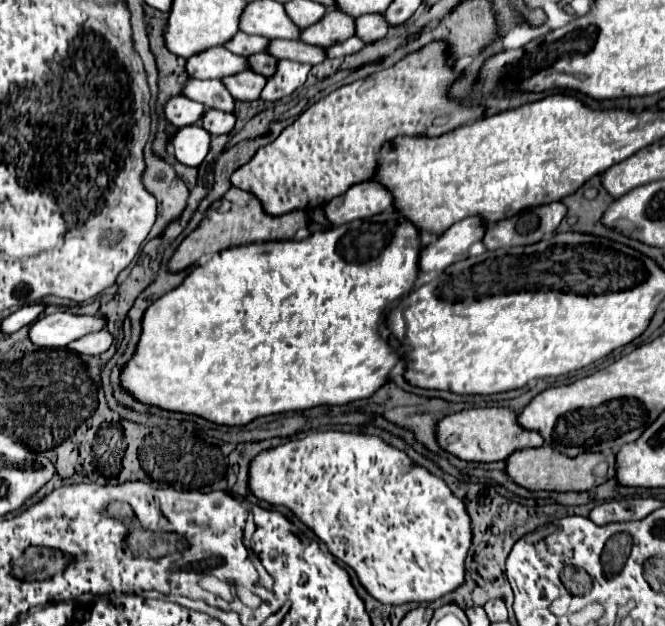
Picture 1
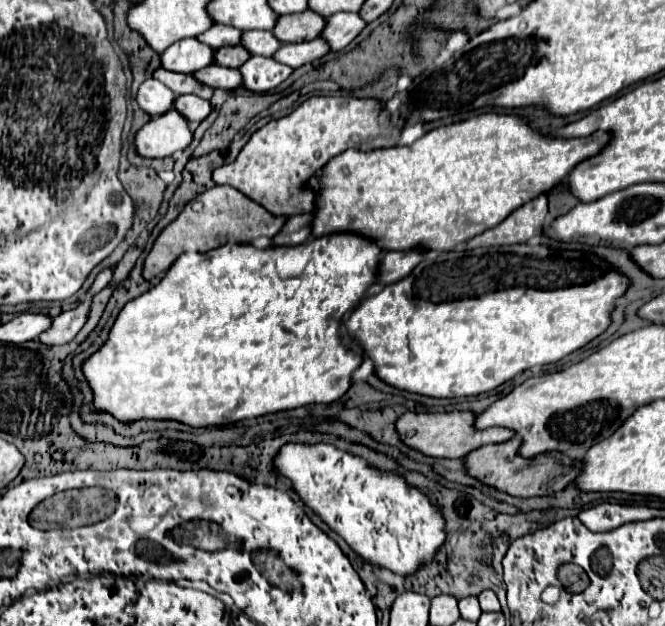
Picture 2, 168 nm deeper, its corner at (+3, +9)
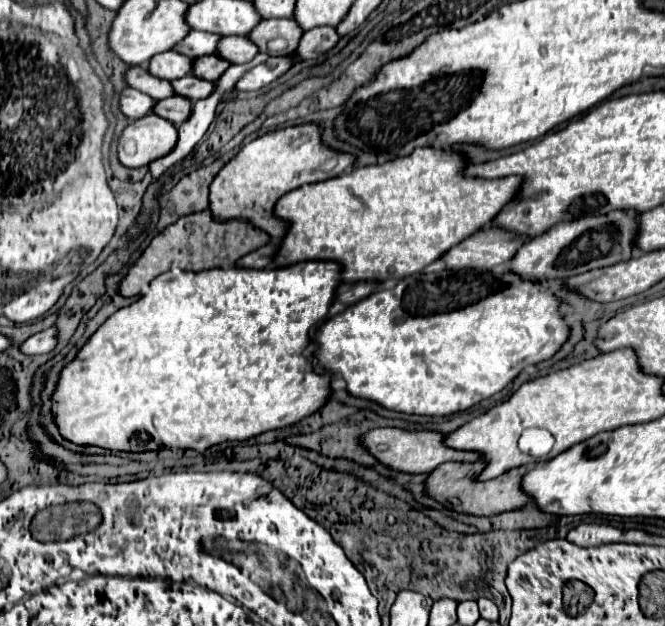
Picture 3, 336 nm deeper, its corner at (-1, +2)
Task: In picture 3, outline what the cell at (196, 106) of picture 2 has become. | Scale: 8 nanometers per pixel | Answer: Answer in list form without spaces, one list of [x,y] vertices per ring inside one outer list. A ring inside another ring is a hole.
[[[171,96],[165,100],[159,100],[153,108],[155,114],[159,114],[165,120],[171,120],[175,126],[183,124],[191,116],[191,100],[183,96]]]

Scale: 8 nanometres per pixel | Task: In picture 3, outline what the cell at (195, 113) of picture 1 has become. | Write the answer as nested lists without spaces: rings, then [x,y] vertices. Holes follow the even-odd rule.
[[[125,88],[121,92],[121,112],[131,118],[131,120],[139,120],[147,114],[151,114],[155,108],[155,100],[139,90],[133,88]]]

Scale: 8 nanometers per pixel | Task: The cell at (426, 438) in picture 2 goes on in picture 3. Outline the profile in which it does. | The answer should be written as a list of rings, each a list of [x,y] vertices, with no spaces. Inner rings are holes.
[[[377,428],[361,436],[361,442],[367,446],[367,450],[383,464],[409,472],[409,474],[421,474],[431,472],[437,466],[445,462],[475,462],[481,460],[481,452],[473,450],[455,450],[445,444],[445,434],[437,430],[401,430],[401,428]]]

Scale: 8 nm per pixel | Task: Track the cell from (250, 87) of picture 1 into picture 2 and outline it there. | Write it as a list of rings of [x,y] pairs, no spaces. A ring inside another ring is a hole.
[[[207,65],[193,73],[195,79],[211,89],[235,89],[241,85],[241,75],[237,69],[219,67],[219,65]]]

